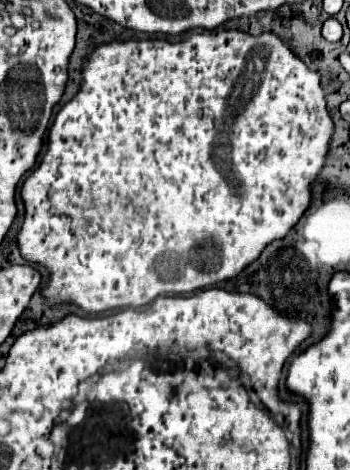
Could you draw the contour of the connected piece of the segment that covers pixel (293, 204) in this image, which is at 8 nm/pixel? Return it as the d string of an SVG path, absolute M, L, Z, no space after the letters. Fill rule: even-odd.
M218 28L216 32L202 30L182 42L130 39L102 44L86 56L80 90L58 110L48 132L48 146L42 162L22 184L20 198L26 214L16 236L18 250L26 262L40 264L48 270L50 280L40 288L48 306L76 304L86 314L140 308L162 294L188 294L210 284L226 282L250 266L268 244L282 240L298 224L300 216L312 204L312 188L330 152L332 134L334 122L326 110L320 74L310 70L274 32L252 36L242 30Z

